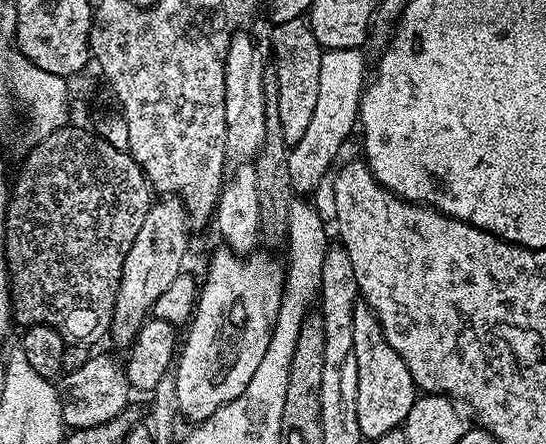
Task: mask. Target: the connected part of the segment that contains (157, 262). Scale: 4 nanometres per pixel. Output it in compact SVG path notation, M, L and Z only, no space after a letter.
M164 196L152 204L145 215L145 223L141 223L141 231L137 231L137 239L133 239L133 247L129 247L129 255L125 255L125 267L121 271L121 283L117 291L117 303L113 307L110 340L115 340L122 347L130 347L137 331L141 331L143 322L148 320L157 299L169 290L173 281L184 272L183 256L187 253L187 212L178 197Z

